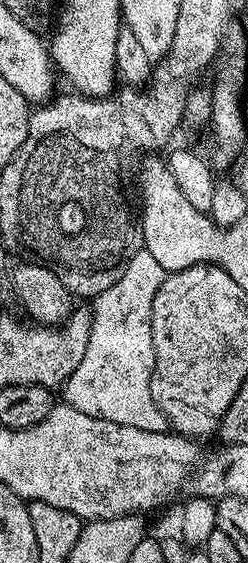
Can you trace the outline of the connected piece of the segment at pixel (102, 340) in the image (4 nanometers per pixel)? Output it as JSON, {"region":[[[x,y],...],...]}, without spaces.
{"region":[[[142,248],[131,256],[131,264],[127,264],[127,272],[107,292],[98,294],[92,299],[93,323],[91,324],[91,338],[87,340],[87,353],[83,356],[79,368],[71,372],[65,381],[63,393],[64,401],[71,408],[83,412],[87,416],[102,418],[120,426],[130,426],[146,430],[152,434],[160,434],[166,429],[165,413],[155,404],[151,396],[151,376],[155,368],[155,344],[151,340],[151,308],[155,300],[155,292],[163,284],[167,271],[155,261],[155,256]]]}

